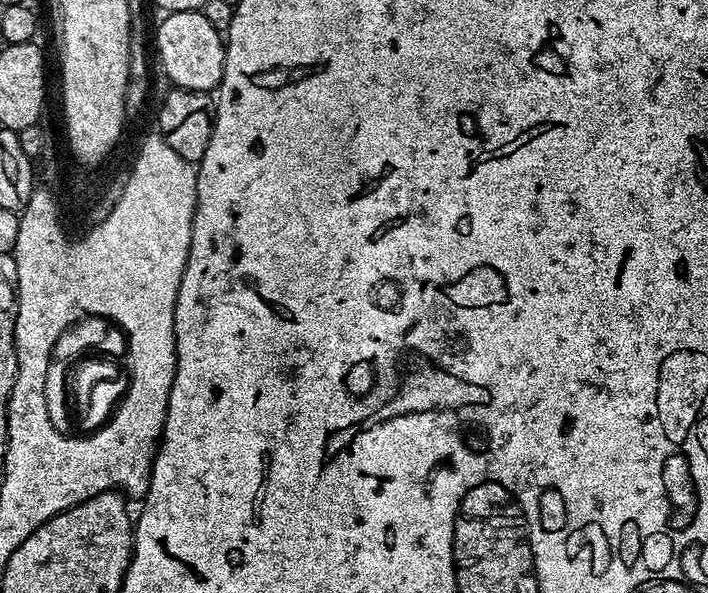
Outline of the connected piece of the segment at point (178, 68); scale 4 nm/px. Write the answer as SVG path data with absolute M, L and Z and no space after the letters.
M203 11L169 12L163 17L160 29L154 32L154 48L160 51L160 64L173 81L175 87L211 93L219 89L224 73L225 41L210 22L206 22Z

